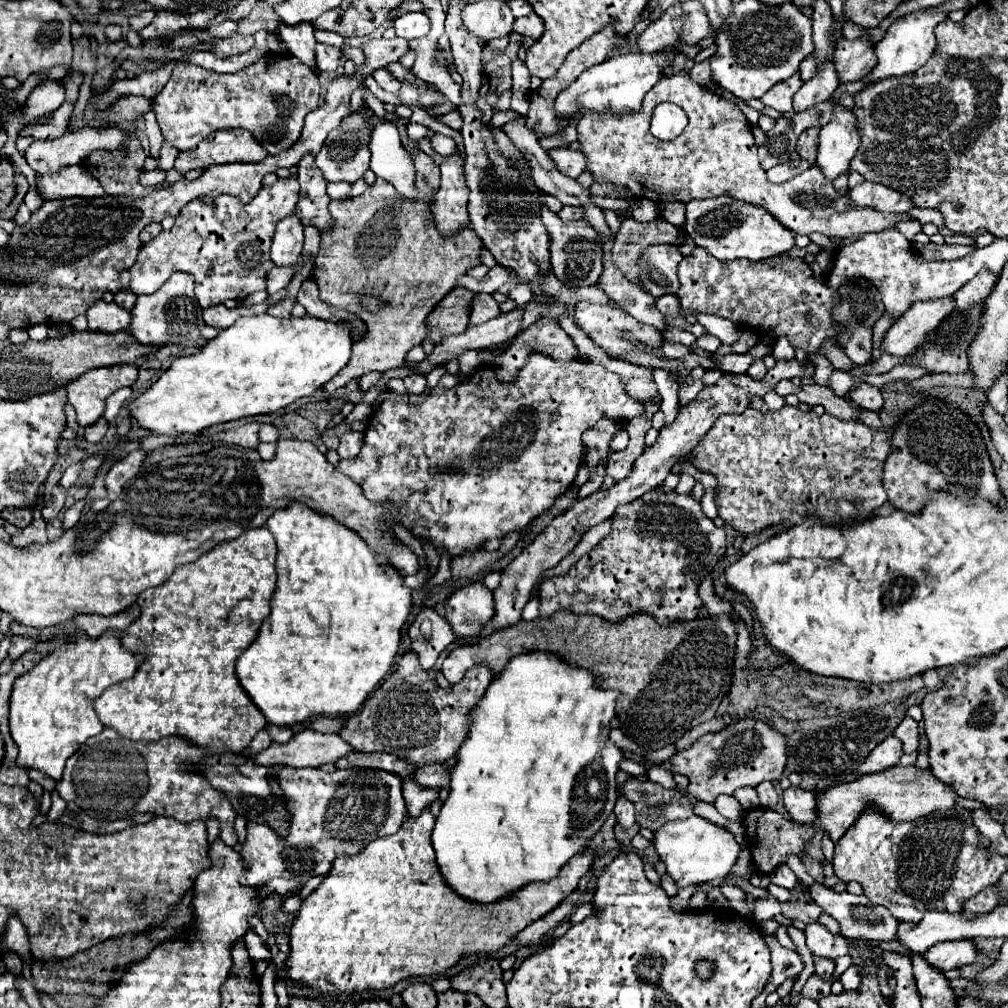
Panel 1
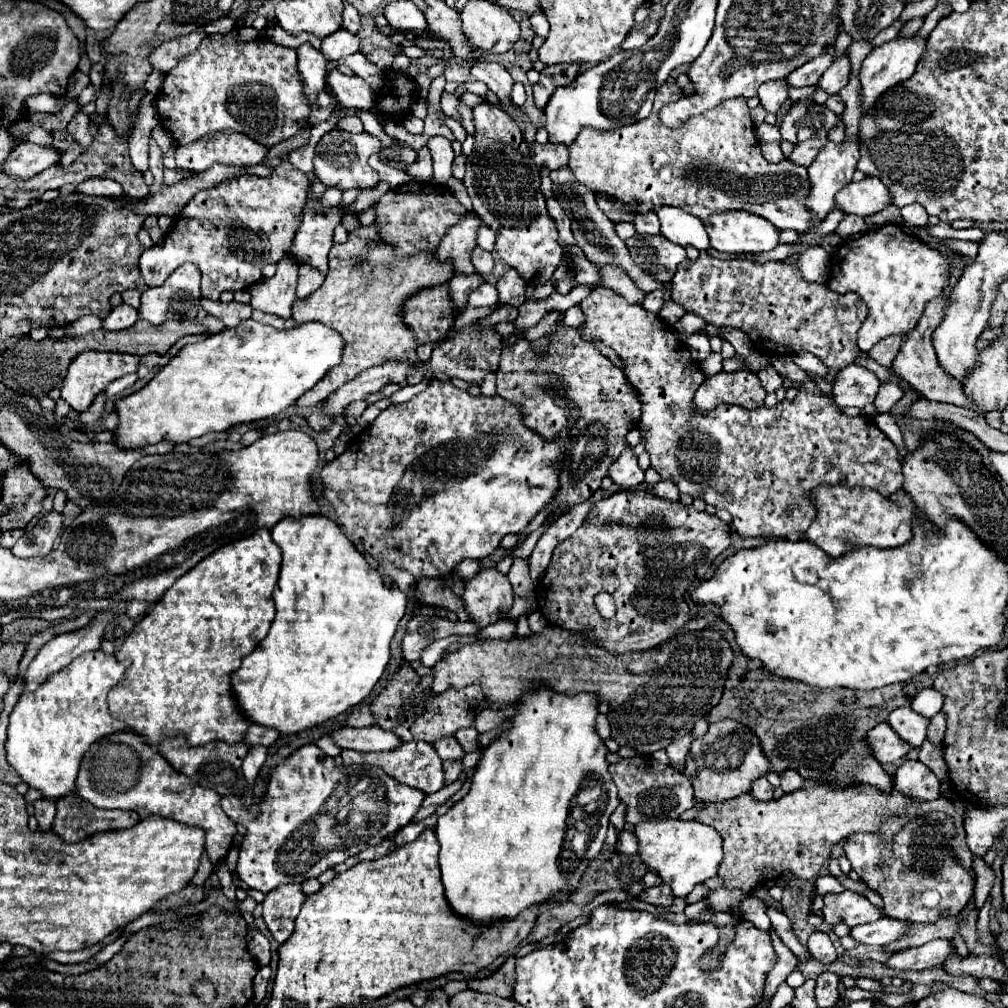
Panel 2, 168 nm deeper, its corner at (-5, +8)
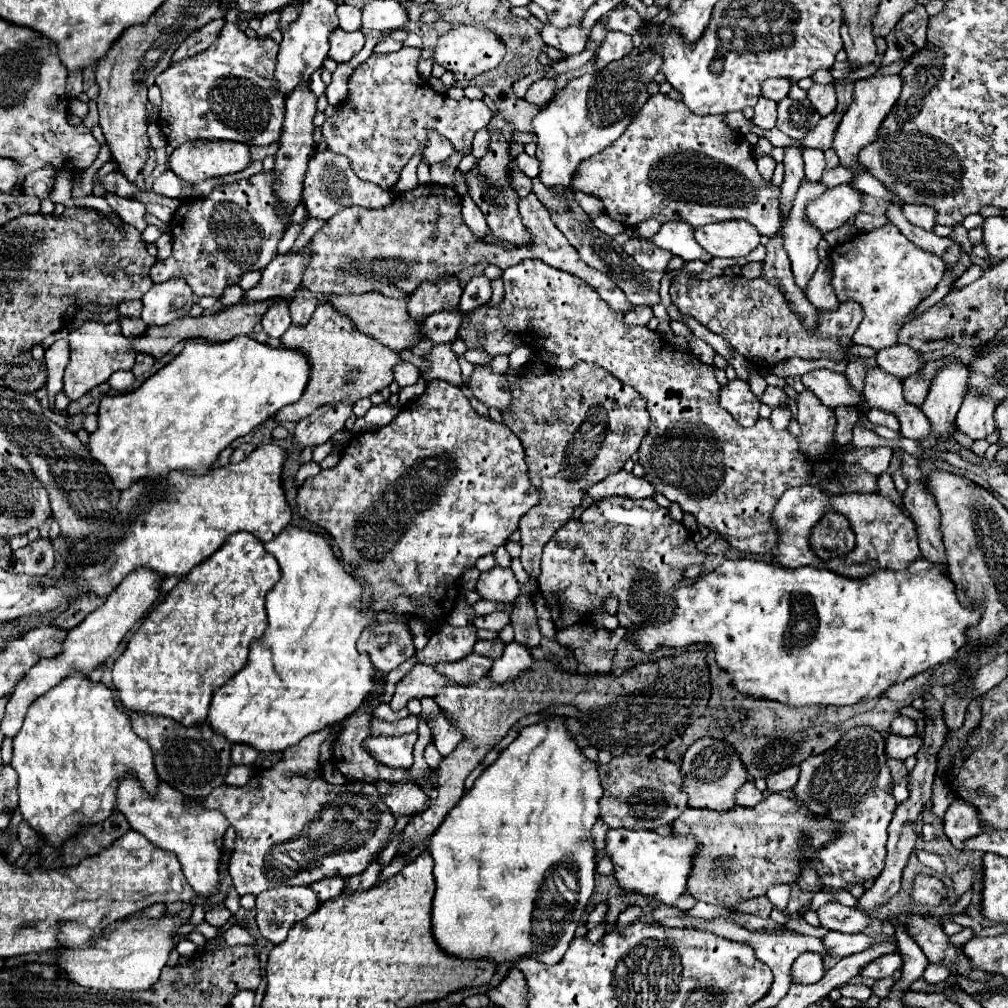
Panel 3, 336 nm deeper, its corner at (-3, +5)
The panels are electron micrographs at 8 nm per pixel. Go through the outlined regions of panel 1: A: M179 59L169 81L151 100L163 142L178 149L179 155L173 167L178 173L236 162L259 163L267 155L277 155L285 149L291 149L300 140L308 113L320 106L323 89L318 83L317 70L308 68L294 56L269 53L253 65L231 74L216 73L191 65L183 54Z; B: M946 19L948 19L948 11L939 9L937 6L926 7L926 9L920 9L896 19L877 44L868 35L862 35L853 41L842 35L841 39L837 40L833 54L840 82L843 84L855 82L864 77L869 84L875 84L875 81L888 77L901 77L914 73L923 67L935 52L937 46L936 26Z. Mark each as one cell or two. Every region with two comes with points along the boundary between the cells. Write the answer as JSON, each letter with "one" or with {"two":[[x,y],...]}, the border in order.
{"A":{"two":[[179,152],[192,148],[214,131],[228,127],[242,127],[260,143],[268,154]]},"B":{"two":[[876,44],[874,47],[876,63],[866,77]]}}

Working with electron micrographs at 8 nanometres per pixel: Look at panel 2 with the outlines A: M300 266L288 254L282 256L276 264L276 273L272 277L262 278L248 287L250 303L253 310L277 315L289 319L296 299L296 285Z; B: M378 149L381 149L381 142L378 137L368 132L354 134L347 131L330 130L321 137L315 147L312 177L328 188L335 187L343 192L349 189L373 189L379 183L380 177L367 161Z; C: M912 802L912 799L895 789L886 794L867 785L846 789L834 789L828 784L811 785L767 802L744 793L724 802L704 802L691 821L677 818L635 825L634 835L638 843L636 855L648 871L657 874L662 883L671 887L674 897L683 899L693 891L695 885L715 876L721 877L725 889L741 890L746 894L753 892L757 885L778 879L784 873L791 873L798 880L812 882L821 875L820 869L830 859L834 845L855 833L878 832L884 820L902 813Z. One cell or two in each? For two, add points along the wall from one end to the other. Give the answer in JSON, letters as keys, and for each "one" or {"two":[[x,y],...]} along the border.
{"A":"one","B":"one","C":{"two":[[694,818],[704,824],[709,824],[720,835],[723,856],[716,868],[717,875]]}}

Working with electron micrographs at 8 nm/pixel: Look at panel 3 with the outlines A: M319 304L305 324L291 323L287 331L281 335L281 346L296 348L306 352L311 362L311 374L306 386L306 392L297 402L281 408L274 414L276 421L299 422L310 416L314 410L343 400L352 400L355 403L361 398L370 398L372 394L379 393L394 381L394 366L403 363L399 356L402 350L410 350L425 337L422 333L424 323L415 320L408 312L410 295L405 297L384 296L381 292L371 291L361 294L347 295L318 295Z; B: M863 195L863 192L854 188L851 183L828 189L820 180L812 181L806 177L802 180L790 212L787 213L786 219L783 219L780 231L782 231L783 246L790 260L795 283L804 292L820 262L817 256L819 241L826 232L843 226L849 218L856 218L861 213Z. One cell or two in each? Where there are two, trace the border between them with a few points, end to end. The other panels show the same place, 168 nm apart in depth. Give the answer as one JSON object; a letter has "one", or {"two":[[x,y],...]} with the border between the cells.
{"A":{"two":[[320,303],[324,300],[330,301],[350,318],[355,327],[399,351]]},"B":{"two":[[827,188],[804,209],[806,217],[823,234]]}}

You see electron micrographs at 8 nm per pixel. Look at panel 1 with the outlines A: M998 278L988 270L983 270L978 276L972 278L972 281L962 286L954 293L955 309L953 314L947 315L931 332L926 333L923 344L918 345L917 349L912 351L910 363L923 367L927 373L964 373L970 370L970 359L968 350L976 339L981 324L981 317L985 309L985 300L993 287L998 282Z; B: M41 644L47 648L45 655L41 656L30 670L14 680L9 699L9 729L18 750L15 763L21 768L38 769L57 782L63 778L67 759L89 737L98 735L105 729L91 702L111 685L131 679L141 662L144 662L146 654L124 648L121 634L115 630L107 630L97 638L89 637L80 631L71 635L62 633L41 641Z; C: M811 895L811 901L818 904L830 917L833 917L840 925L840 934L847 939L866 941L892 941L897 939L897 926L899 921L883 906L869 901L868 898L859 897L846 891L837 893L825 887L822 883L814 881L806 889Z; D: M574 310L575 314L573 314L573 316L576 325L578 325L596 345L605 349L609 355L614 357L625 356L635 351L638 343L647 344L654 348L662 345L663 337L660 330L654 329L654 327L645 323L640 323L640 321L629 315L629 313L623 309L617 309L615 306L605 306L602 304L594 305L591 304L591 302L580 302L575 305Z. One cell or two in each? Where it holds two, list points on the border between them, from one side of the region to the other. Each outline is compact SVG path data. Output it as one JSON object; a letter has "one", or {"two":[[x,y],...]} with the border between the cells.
{"A":{"two":[[983,301],[975,302],[968,308],[953,312]]},"B":"one","C":"one","D":"one"}

